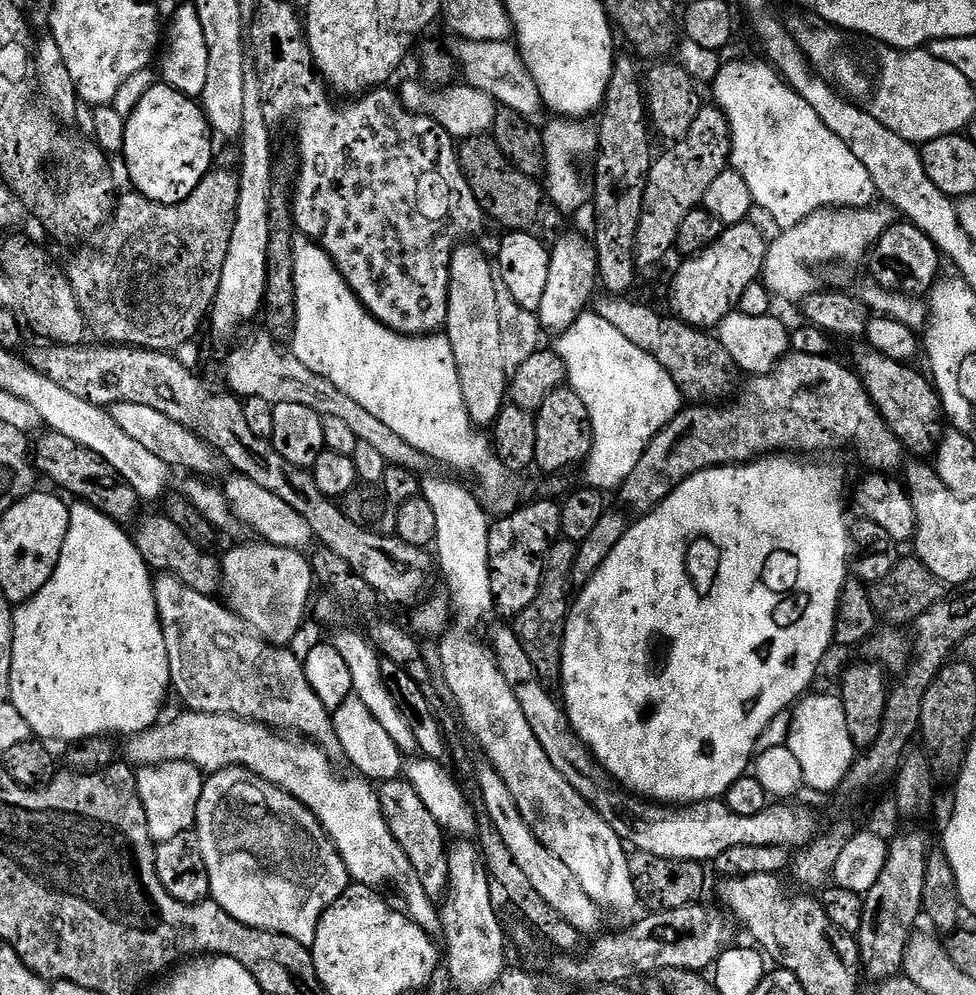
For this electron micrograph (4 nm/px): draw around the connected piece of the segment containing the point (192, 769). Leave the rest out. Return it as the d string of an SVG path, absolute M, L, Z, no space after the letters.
M185 760L149 764L136 772L138 792L146 810L146 822L156 844L165 844L170 842L170 838L178 838L178 834L191 832L196 828L196 815L205 779L205 773L197 764Z

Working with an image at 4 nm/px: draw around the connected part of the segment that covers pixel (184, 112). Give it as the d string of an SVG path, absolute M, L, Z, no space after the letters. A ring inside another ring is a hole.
M153 83L142 98L142 106L135 105L126 121L122 156L126 158L131 185L159 204L185 201L215 165L214 129L190 104L191 98L168 83Z

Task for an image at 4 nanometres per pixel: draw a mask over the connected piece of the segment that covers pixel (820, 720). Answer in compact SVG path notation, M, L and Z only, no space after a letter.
M808 694L795 705L792 729L788 732L786 744L800 760L805 785L820 792L835 793L836 787L846 778L853 760L858 755L858 741L848 725L844 701L839 695L812 696Z

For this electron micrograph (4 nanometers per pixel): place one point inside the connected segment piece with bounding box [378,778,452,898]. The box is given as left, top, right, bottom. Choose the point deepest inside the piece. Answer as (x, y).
(412, 821)

